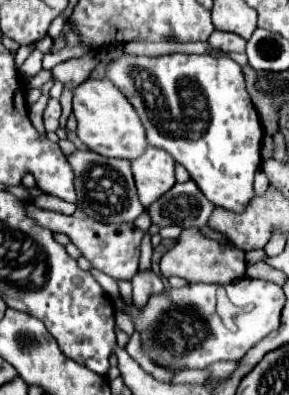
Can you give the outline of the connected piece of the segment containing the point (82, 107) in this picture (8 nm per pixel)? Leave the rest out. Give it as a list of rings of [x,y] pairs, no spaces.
[[[86,80],[74,90],[74,116],[76,116],[76,134],[88,150],[106,156],[106,158],[138,158],[148,142],[144,134],[144,126],[138,120],[134,106],[126,100],[126,96],[108,80]]]

